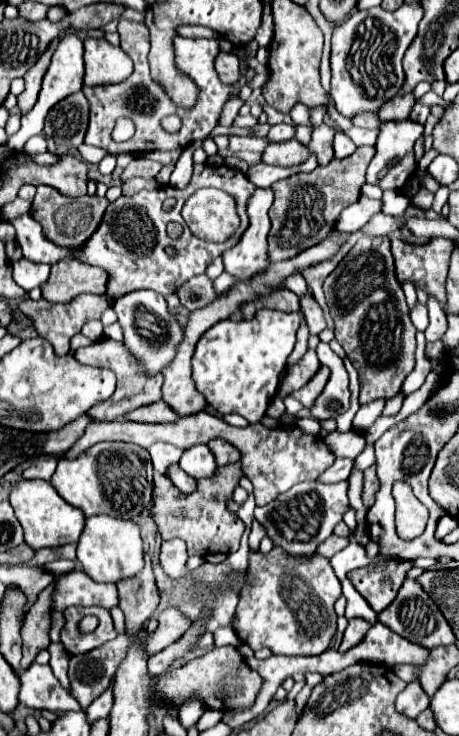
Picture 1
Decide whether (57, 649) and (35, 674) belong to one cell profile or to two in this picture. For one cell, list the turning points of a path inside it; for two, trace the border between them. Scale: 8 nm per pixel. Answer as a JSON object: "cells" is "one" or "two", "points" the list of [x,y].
{"cells":"two","points":[[49,665],[53,669],[53,674],[55,674],[55,676],[59,679],[61,686],[66,691],[70,691]]}

